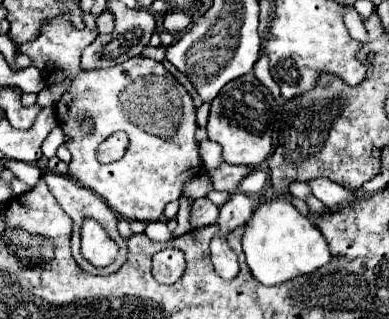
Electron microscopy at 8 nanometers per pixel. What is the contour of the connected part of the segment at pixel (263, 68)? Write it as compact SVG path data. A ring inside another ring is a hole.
M262 53L262 57L256 61L256 65L254 65L254 75L256 75L256 79L260 79L260 81L272 91L272 95L280 101L280 87L276 85L276 81L274 81L272 75L270 75L270 61L268 61L266 53Z

